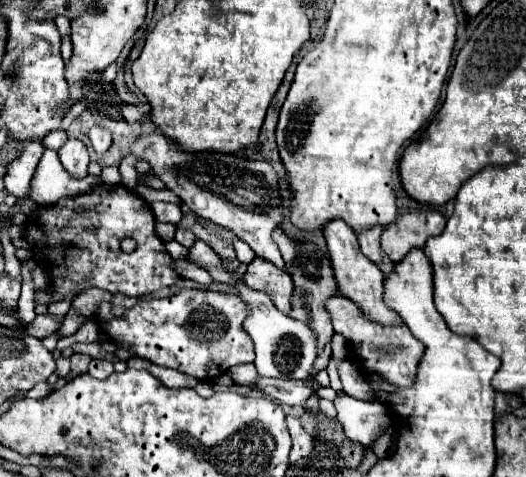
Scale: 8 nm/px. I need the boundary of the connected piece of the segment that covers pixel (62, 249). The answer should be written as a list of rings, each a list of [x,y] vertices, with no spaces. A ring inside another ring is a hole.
[[[100,183],[94,189],[76,195],[60,199],[54,205],[42,205],[36,207],[24,223],[24,239],[32,245],[32,255],[36,257],[38,265],[46,271],[50,279],[50,293],[52,301],[66,301],[80,291],[86,291],[90,287],[104,289],[108,293],[122,293],[128,297],[142,297],[158,291],[160,287],[174,285],[180,275],[172,267],[172,257],[168,255],[162,239],[156,235],[154,229],[154,213],[150,205],[134,191],[130,191],[124,185],[106,185]],[[124,237],[132,237],[136,241],[136,251],[124,253],[120,249],[120,241]]]

